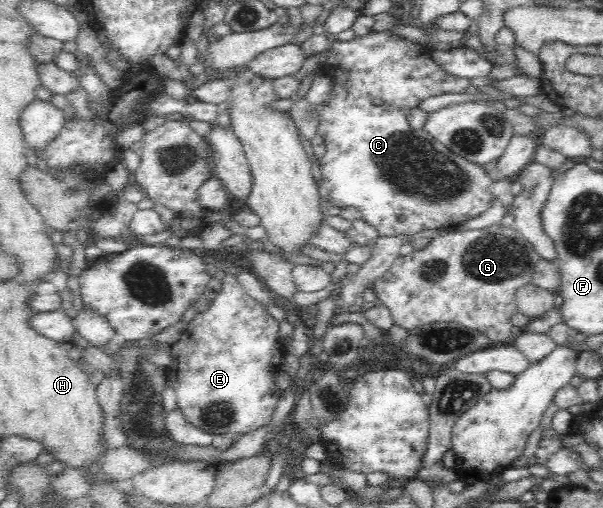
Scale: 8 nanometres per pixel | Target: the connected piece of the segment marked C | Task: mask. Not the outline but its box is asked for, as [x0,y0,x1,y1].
[312,31,497,237]

